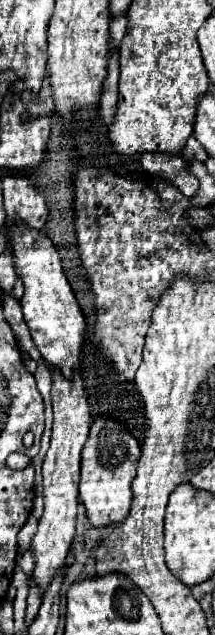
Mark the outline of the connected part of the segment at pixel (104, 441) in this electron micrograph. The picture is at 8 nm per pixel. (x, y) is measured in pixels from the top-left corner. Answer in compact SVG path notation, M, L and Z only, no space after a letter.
M96 419L90 427L88 441L82 451L82 479L80 479L80 503L86 509L86 517L94 527L120 523L126 519L132 501L132 481L136 477L136 465L140 459L138 441L116 421Z

